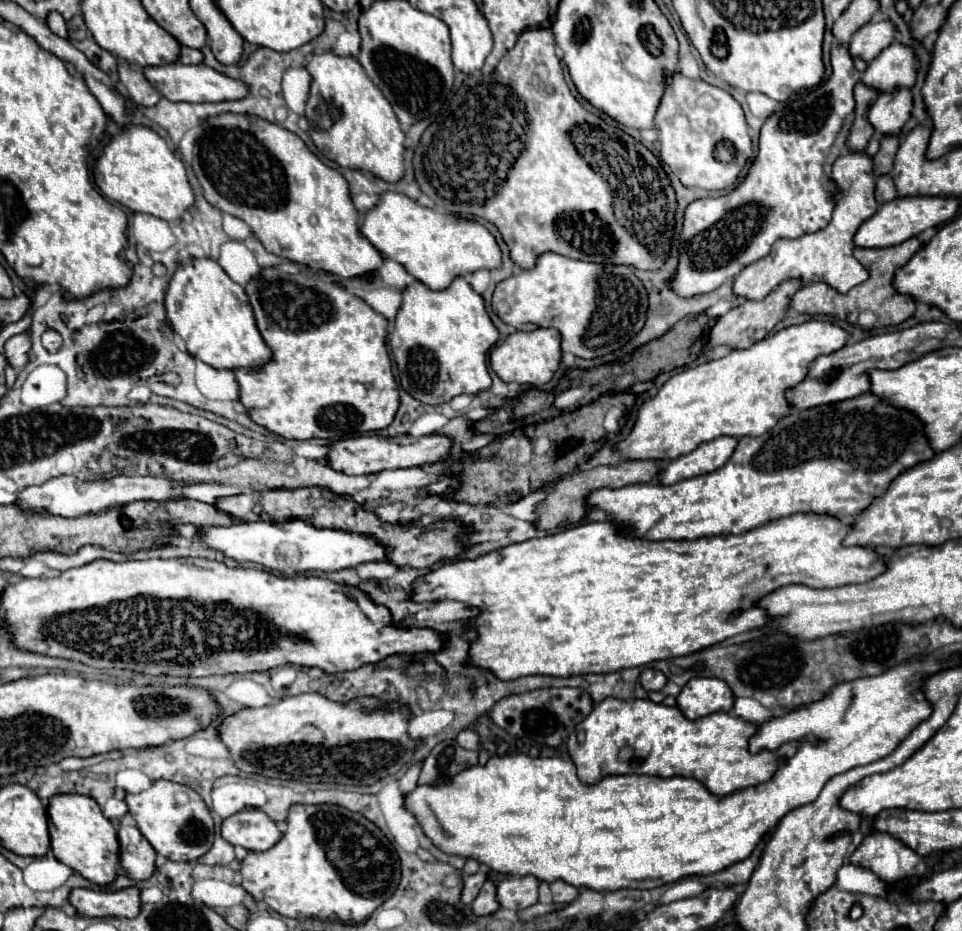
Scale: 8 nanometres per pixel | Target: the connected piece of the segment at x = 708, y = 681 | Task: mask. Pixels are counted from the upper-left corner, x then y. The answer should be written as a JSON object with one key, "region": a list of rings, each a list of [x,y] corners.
{"region":[[[714,677],[690,679],[676,697],[676,707],[686,719],[698,719],[716,711],[730,711],[732,705],[734,695],[730,687]]]}

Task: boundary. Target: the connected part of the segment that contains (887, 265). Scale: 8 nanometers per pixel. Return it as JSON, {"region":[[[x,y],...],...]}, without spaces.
{"region":[[[908,239],[900,245],[894,247],[886,247],[886,249],[854,249],[852,255],[866,267],[866,271],[870,273],[870,279],[852,287],[848,293],[838,293],[834,291],[830,285],[826,283],[812,283],[812,285],[804,285],[796,291],[796,295],[790,299],[790,309],[798,311],[798,313],[806,313],[806,315],[832,315],[838,317],[842,321],[848,321],[852,325],[856,325],[856,317],[862,311],[872,311],[878,317],[878,327],[888,327],[888,325],[900,325],[902,321],[906,321],[914,309],[916,309],[916,301],[908,295],[900,295],[894,287],[892,287],[892,277],[894,271],[902,265],[908,263],[908,259],[922,247],[922,243],[918,239]]]}

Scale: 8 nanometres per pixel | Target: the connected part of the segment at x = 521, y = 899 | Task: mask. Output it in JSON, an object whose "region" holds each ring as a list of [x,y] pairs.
{"region":[[[532,875],[526,877],[506,877],[498,883],[498,903],[506,909],[526,909],[538,903],[540,881]]]}

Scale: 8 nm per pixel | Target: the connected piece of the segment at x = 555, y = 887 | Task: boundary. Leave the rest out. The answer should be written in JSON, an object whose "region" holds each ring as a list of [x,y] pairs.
{"region":[[[564,881],[550,883],[550,891],[552,891],[554,903],[572,903],[578,897],[578,889],[574,885],[564,883]]]}

